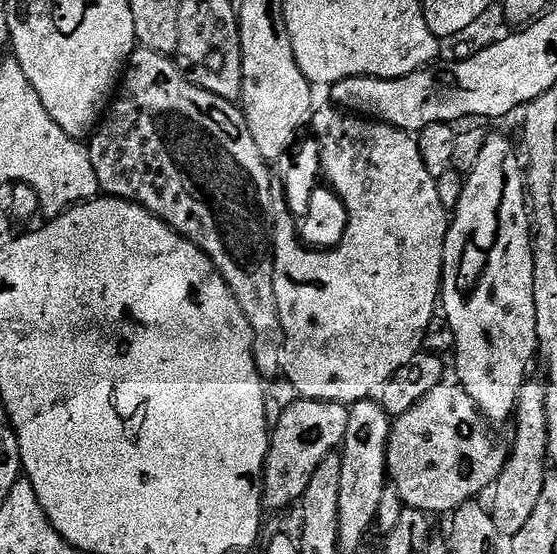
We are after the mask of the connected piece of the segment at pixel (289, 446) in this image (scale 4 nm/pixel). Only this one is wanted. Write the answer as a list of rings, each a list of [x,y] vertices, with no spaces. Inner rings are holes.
[[[294,398],[294,403],[282,413],[276,416],[275,426],[269,436],[269,452],[265,458],[265,473],[261,476],[261,497],[266,508],[273,511],[281,511],[284,507],[300,504],[305,497],[305,490],[315,473],[315,469],[328,455],[334,454],[345,440],[347,433],[347,417],[349,407],[344,403],[332,403],[322,399]]]

